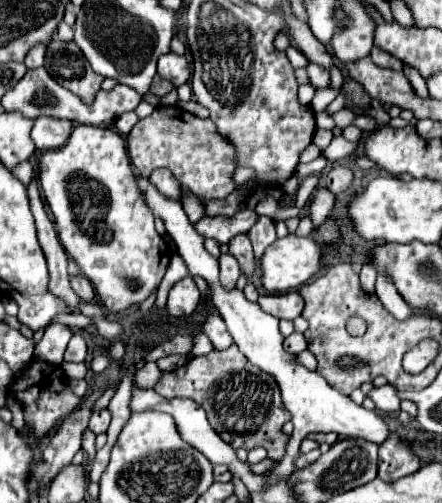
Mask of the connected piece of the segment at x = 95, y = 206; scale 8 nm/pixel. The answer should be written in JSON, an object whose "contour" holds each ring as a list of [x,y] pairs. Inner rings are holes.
{"contour":[[[76,126],[66,146],[44,152],[38,164],[38,180],[50,212],[54,214],[58,238],[68,256],[76,260],[80,274],[84,274],[94,284],[98,300],[108,312],[122,312],[132,304],[142,304],[148,296],[152,296],[158,290],[172,258],[172,250],[168,250],[168,244],[154,228],[154,216],[150,210],[146,210],[146,206],[142,206],[142,198],[138,198],[138,192],[134,190],[134,178],[130,178],[130,174],[134,172],[126,152],[124,136],[114,128],[98,126]]]}

